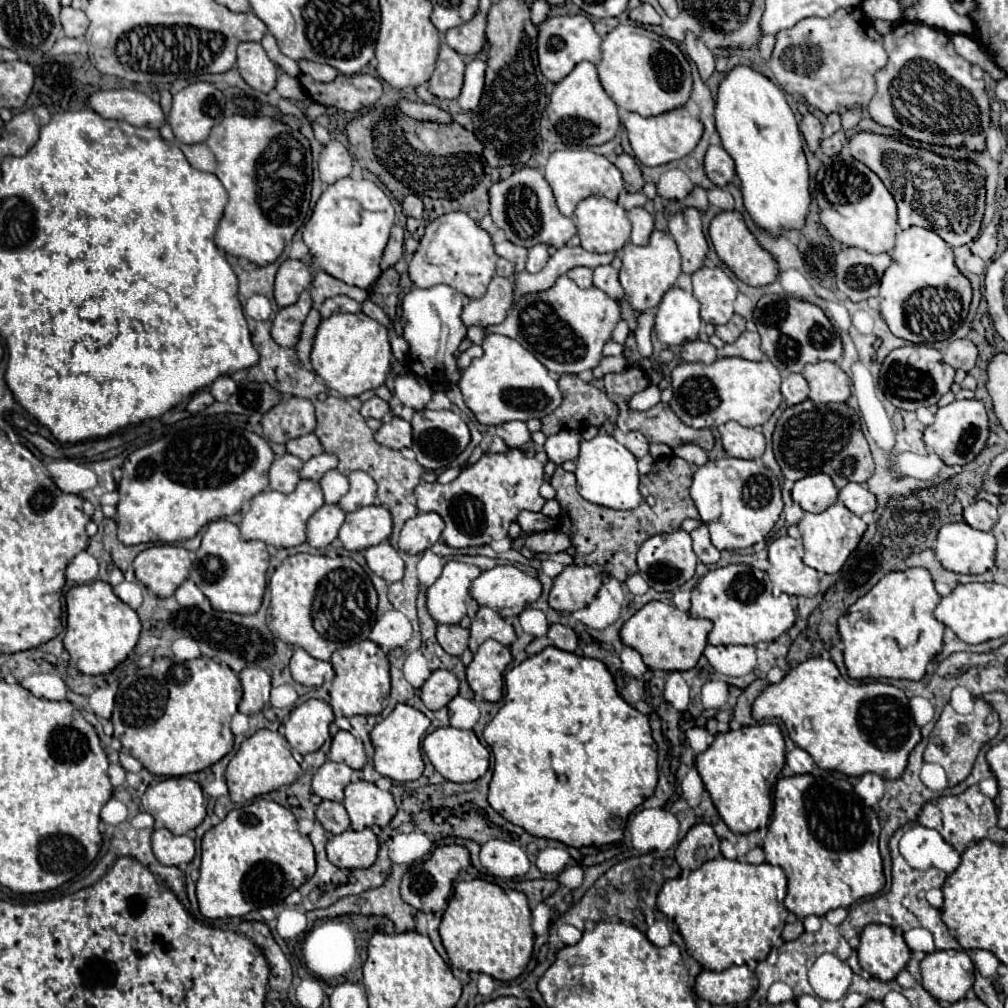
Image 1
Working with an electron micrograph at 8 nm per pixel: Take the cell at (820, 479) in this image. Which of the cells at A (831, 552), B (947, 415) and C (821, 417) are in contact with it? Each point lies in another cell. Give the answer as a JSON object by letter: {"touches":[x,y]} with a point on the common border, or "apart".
{"A":{"touches":[823,510]},"B":"apart","C":{"touches":[819,472]}}

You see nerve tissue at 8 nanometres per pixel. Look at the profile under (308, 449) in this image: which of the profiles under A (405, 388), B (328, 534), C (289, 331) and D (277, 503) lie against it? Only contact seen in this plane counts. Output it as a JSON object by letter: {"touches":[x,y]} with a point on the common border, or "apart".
{"A":"apart","B":"apart","C":"apart","D":"apart"}

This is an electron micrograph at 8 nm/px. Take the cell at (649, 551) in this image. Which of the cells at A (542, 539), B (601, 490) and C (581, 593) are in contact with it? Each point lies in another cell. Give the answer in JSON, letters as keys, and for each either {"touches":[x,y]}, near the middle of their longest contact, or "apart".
{"A":"apart","B":"apart","C":"apart"}

